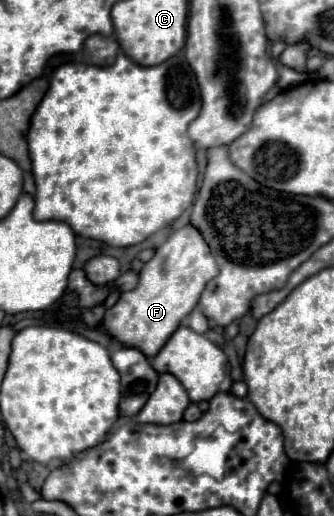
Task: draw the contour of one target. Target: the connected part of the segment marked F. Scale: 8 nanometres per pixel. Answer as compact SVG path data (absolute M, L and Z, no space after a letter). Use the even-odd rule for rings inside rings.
M186 224L174 230L168 240L156 248L154 258L146 262L140 272L138 286L120 296L116 306L106 312L102 326L120 344L136 344L136 348L148 352L148 358L152 358L166 344L168 336L182 324L182 320L194 310L204 284L216 278L216 272L216 260L202 232L194 224Z

